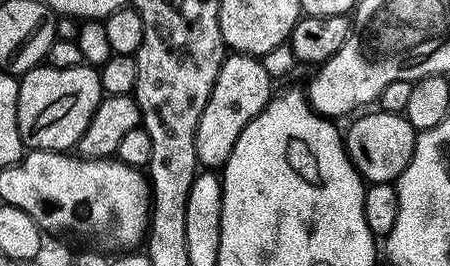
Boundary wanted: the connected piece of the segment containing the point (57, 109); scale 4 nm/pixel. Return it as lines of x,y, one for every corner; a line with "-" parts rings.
97,68
31,70
20,81
18,126
23,146
43,153
70,153
77,150
92,115
96,115
102,102
102,75

